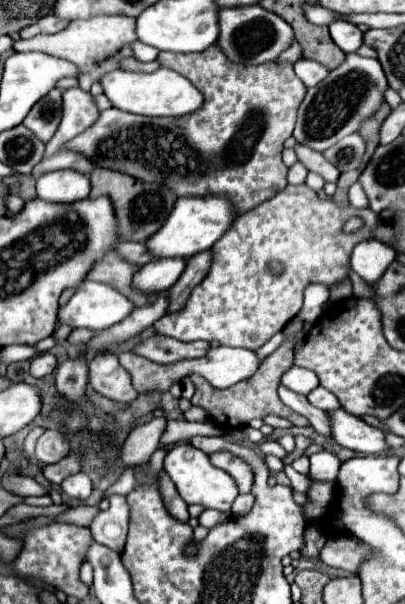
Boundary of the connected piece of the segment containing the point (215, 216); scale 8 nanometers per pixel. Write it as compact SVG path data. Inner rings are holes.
M181 197L175 201L173 211L169 213L167 221L161 225L153 237L145 241L147 251L153 259L161 257L181 257L189 259L191 255L209 249L235 221L233 209L229 207L229 201L225 197Z

